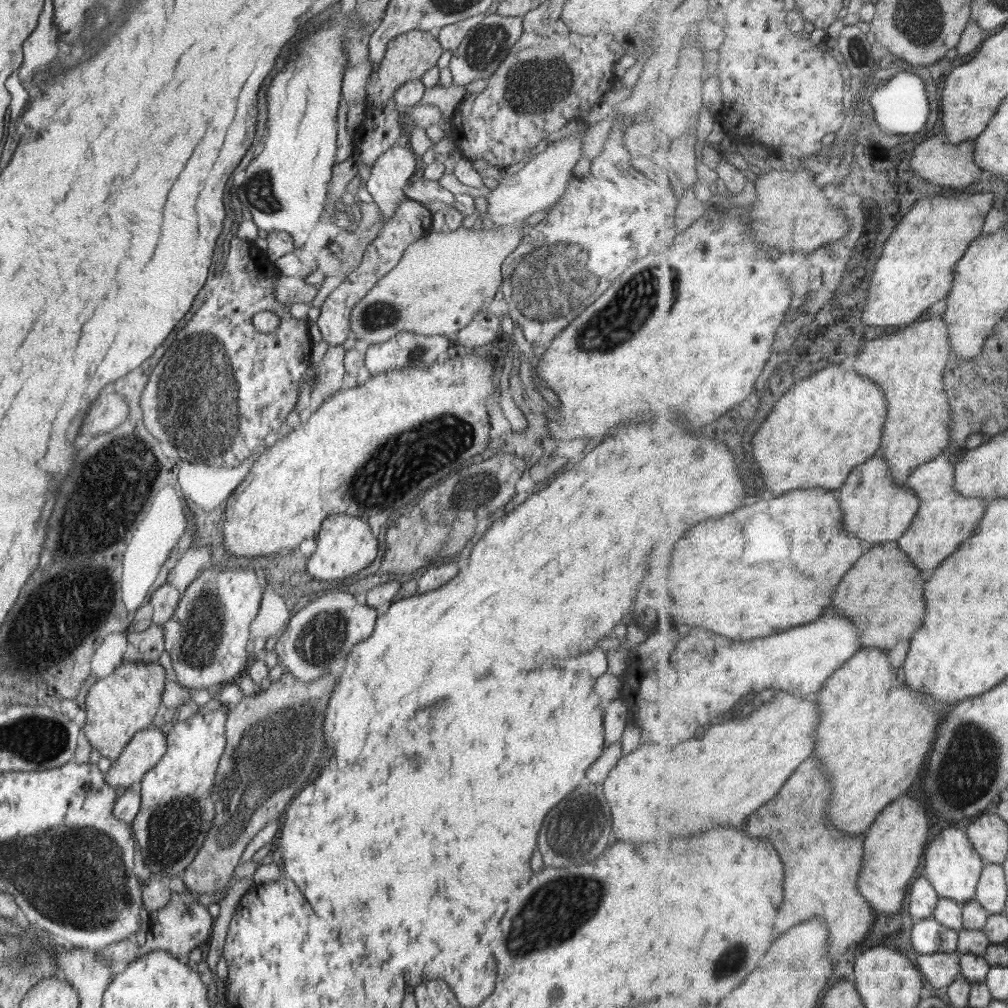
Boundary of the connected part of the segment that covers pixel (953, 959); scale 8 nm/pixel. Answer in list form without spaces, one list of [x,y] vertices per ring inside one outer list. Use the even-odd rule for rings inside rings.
[[[960,950],[956,952],[938,952],[934,955],[921,953],[918,958],[919,968],[936,988],[946,988],[954,984],[963,973],[963,957]]]

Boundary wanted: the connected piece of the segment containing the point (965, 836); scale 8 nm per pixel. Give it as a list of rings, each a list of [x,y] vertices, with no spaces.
[[[966,827],[948,828],[935,837],[927,851],[925,870],[942,897],[958,900],[962,904],[975,901],[979,896],[979,884],[988,865],[976,848]]]

